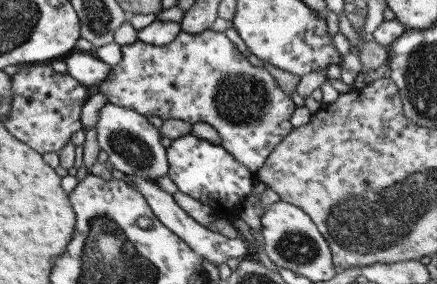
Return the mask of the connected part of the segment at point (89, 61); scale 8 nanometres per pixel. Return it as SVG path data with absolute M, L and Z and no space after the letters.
M75 50L61 60L66 65L68 76L71 76L85 87L94 86L94 84L99 85L112 70L109 65L104 65L104 62L98 60L89 52L82 53Z

